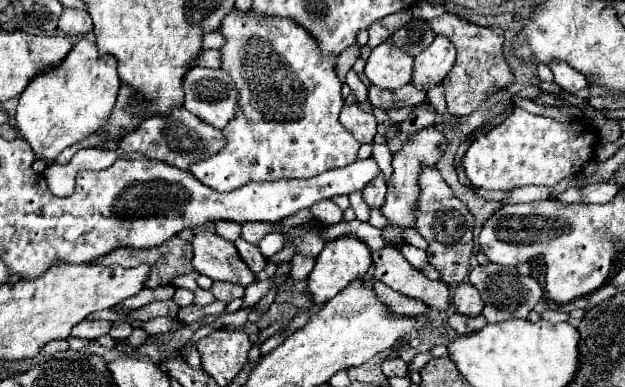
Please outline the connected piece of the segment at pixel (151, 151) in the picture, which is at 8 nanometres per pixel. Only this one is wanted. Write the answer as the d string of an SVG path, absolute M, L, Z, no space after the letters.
M173 107L167 115L153 115L145 119L141 127L121 139L119 149L125 153L135 151L147 159L157 159L179 169L189 169L191 163L207 159L207 155L223 149L223 135L219 129L213 129L211 125L197 119L185 107Z

